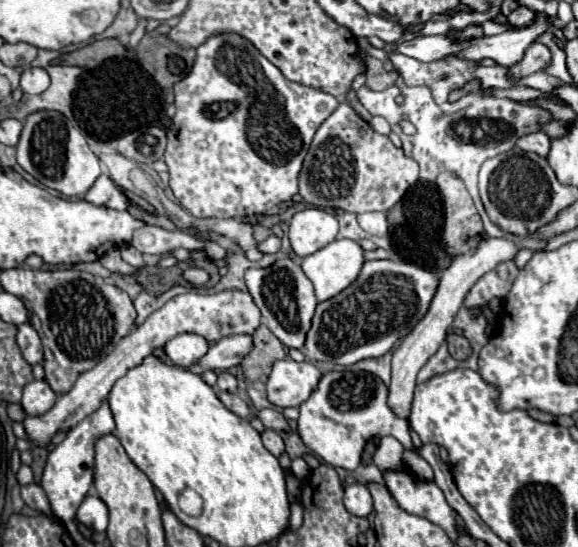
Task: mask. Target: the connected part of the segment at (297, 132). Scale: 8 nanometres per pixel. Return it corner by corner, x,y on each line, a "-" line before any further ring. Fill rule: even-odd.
227,33
227,35
219,35
219,37
211,37
211,41
205,41
199,49
197,49
197,59
193,69
189,71
189,75
179,81
175,87
175,115
171,119
171,127
167,131
167,151
165,151
165,163
169,167
169,185
173,195
177,197
177,201
193,215
193,217
217,217
217,219
241,219
241,217
253,217
253,215
261,215
267,213
269,209
277,207
279,203
289,201
295,193
297,193
297,177
301,171
301,163
303,157
311,145
311,139
317,131
317,127
335,111
335,107
339,105
339,101
329,95
323,93
319,89
311,89
305,85
295,85
291,81
287,81
283,77
283,73
269,63
247,39
235,35
235,33

